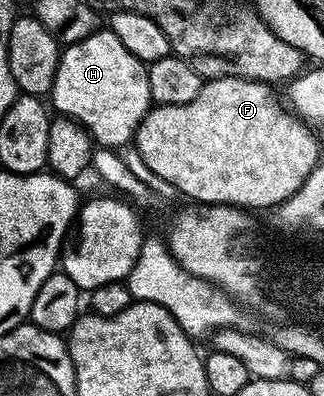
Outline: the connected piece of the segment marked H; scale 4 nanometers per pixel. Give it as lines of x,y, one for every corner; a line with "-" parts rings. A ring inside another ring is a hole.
99,30
80,42
67,44
61,49
58,57
56,78
49,94
49,99
54,100
53,111
63,117
77,120
89,132
95,145
121,149
121,144
129,145
133,141
140,122
152,107
146,69
147,65
143,64
140,58
136,58
132,50
125,48
124,42
120,42
116,34
108,30

